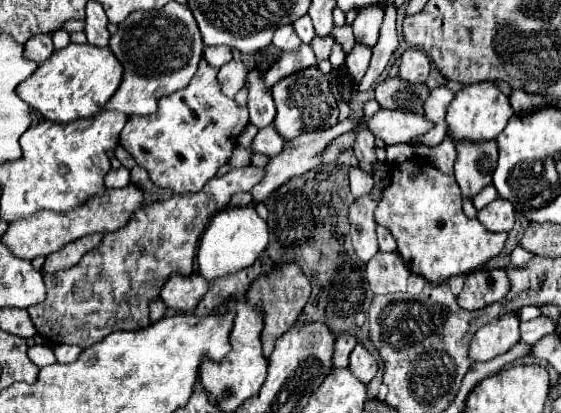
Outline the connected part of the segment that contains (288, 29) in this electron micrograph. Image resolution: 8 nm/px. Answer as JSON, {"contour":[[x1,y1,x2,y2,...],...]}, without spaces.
{"contour":[[284,25,284,27,276,29,272,45,278,47,280,51,296,51,296,47,300,47,300,39,292,25]]}

